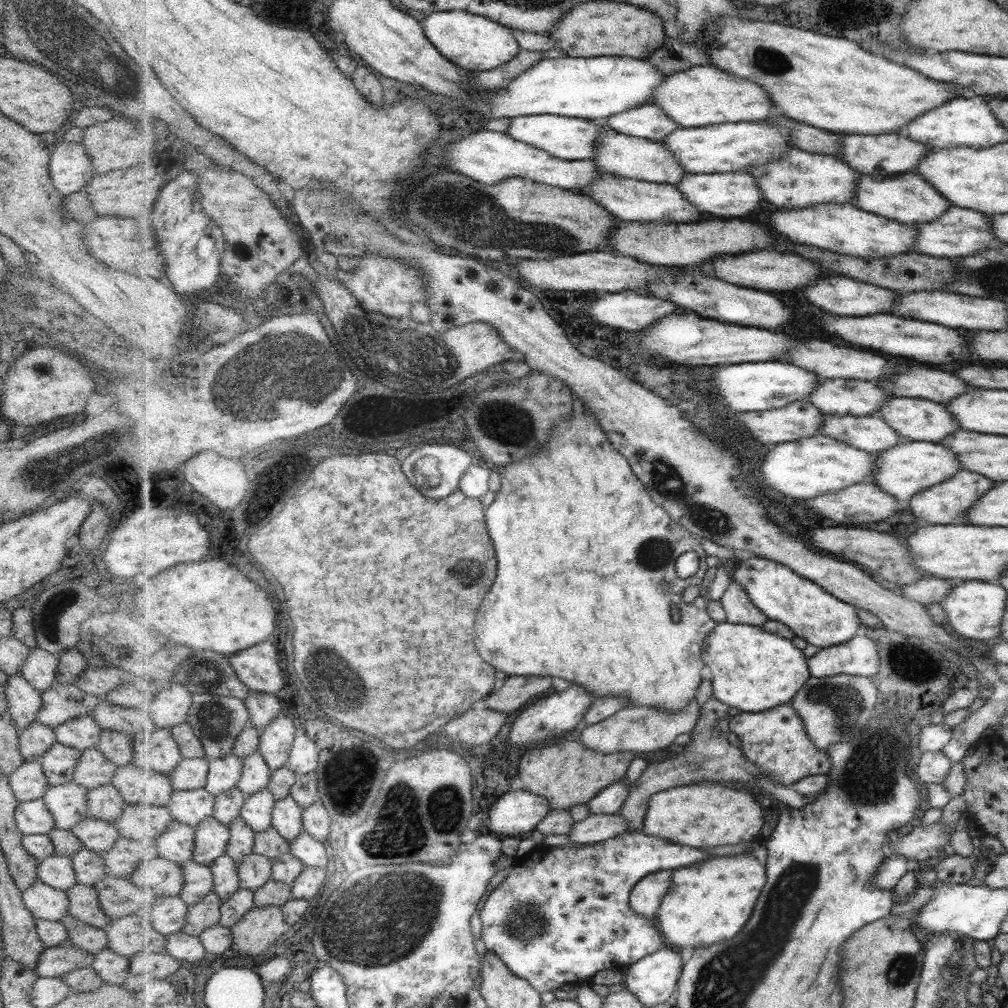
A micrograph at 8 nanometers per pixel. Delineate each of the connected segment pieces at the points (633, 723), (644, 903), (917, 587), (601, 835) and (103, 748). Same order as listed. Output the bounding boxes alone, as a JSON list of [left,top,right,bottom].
[[579,697,700,753],[631,870,673,919],[897,577,957,606],[567,813,628,845],[95,730,132,767]]

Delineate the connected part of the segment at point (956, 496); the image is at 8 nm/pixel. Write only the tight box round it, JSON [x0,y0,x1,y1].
[908,468,995,525]

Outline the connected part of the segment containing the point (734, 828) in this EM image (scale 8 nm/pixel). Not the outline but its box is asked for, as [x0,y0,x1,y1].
[644,784,765,848]

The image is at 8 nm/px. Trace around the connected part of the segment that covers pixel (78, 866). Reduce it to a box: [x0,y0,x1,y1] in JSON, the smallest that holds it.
[72,847,106,886]

